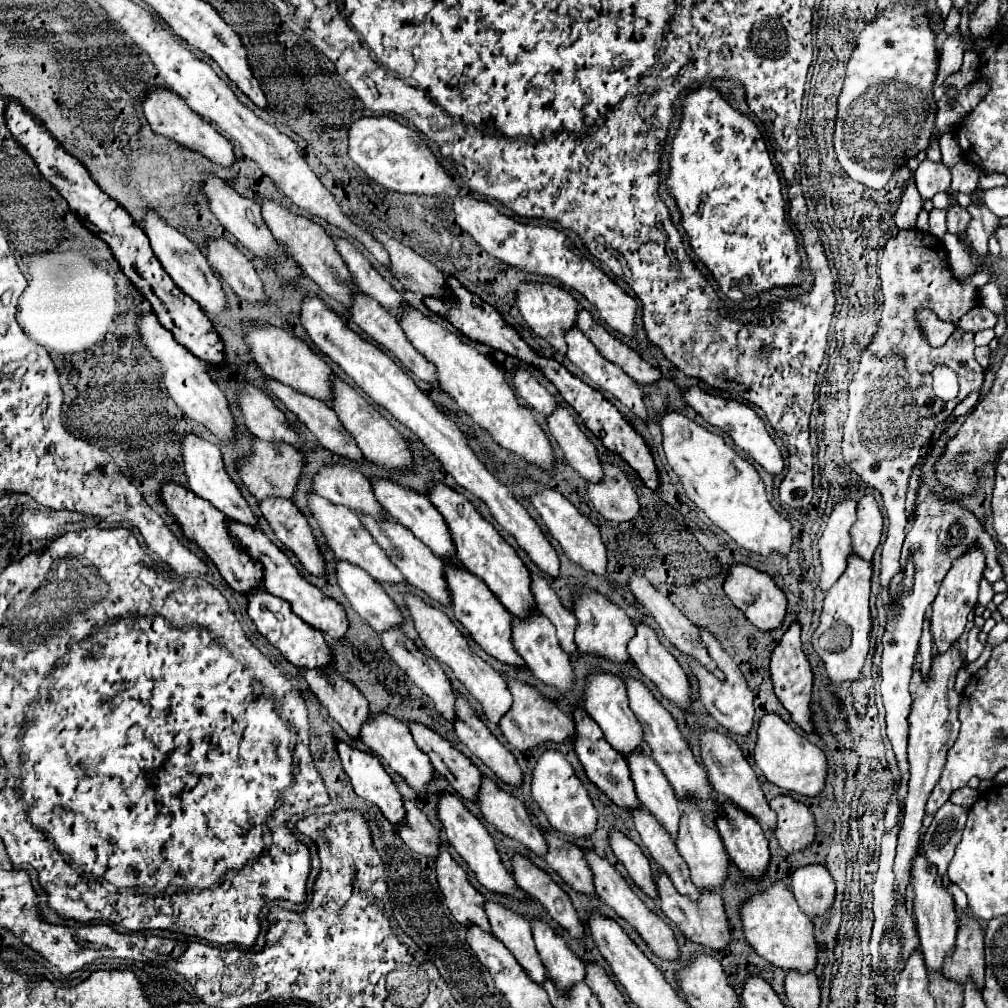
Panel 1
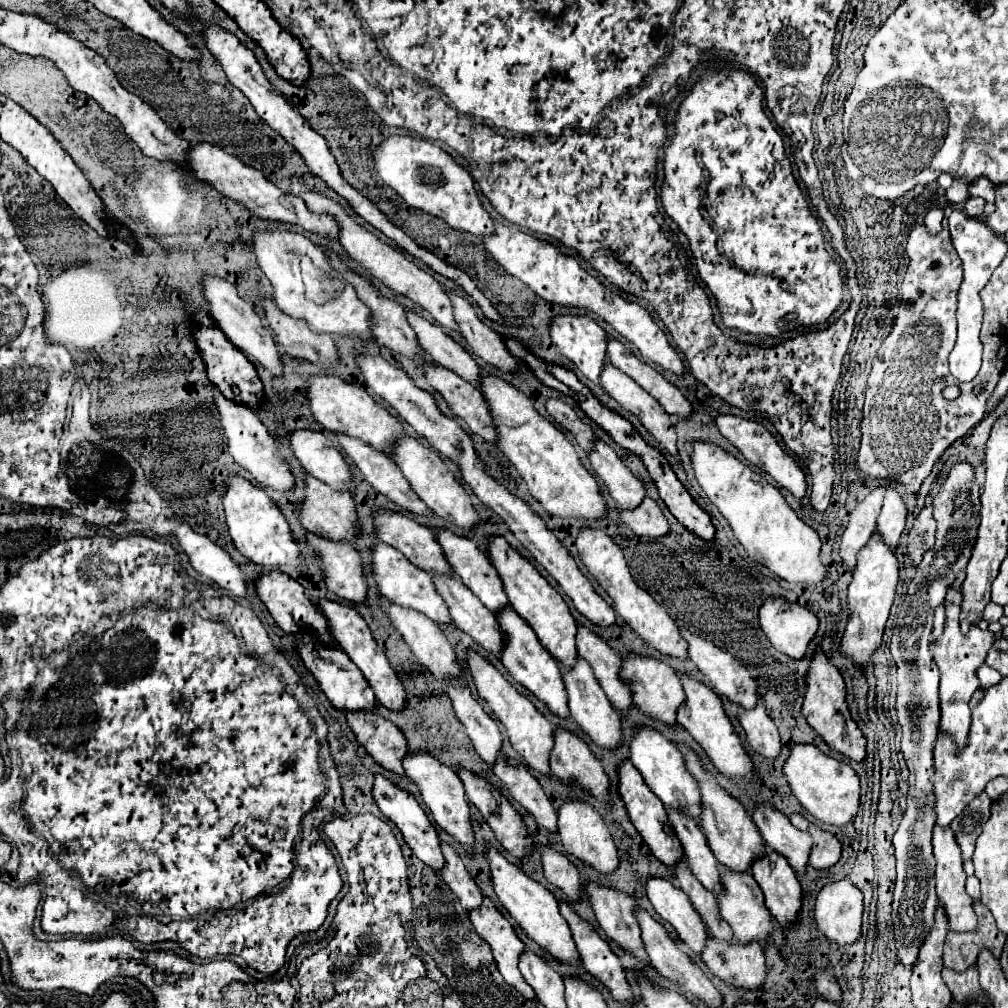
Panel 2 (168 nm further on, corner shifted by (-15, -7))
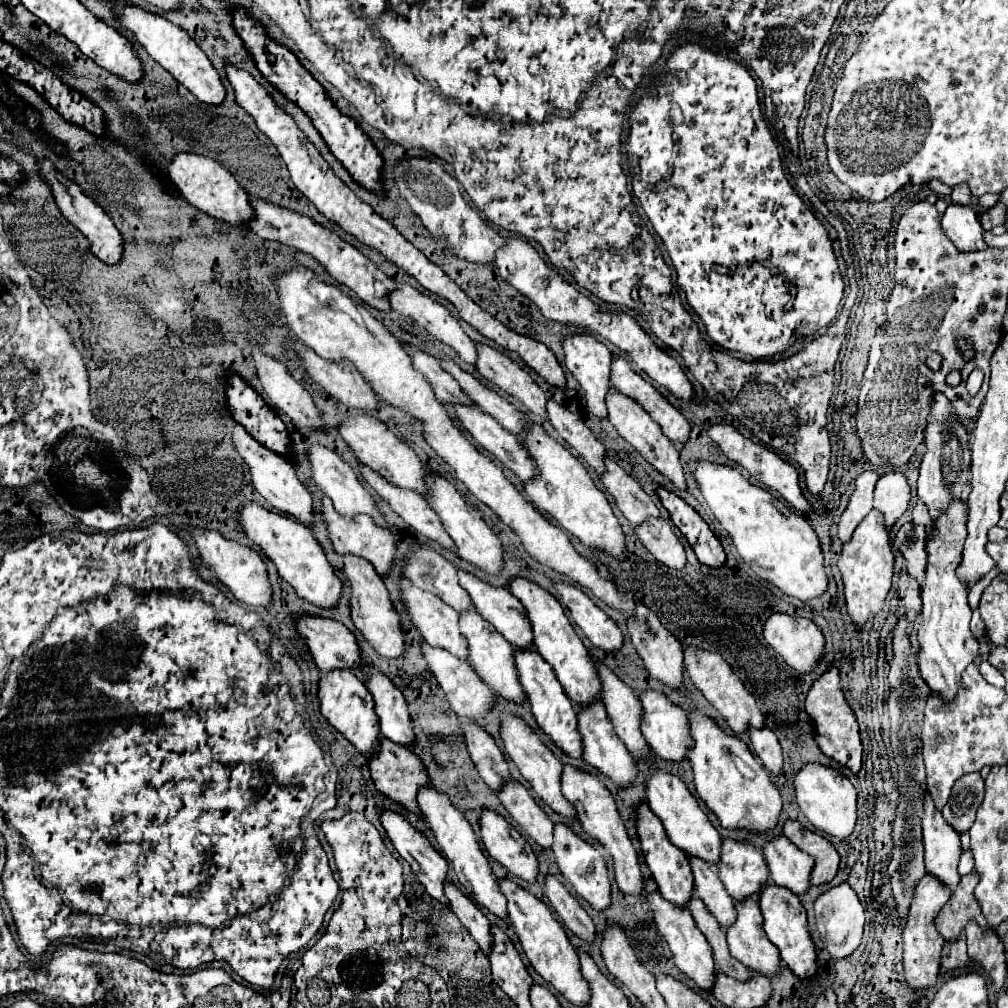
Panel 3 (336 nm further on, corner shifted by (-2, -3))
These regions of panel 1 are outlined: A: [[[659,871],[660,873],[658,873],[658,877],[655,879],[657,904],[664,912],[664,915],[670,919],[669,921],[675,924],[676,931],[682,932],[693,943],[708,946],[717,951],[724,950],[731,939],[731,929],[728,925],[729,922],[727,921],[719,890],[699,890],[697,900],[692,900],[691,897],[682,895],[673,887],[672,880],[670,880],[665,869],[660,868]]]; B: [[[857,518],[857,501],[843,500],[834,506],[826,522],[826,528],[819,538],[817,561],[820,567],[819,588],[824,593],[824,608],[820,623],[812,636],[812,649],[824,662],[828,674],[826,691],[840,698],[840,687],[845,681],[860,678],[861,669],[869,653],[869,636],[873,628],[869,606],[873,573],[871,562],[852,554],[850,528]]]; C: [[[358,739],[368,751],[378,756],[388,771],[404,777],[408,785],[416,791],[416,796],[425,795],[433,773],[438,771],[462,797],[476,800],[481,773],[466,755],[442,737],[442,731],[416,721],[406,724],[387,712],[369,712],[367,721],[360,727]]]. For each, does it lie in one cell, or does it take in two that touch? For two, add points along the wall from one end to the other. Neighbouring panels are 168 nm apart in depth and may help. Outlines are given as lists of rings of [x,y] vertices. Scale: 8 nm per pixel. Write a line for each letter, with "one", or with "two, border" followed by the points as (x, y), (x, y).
A: one
B: two, border (851, 554), (846, 559), (845, 569), (825, 594)
C: two, border (407, 723), (407, 728), (415, 744), (429, 758), (435, 770)

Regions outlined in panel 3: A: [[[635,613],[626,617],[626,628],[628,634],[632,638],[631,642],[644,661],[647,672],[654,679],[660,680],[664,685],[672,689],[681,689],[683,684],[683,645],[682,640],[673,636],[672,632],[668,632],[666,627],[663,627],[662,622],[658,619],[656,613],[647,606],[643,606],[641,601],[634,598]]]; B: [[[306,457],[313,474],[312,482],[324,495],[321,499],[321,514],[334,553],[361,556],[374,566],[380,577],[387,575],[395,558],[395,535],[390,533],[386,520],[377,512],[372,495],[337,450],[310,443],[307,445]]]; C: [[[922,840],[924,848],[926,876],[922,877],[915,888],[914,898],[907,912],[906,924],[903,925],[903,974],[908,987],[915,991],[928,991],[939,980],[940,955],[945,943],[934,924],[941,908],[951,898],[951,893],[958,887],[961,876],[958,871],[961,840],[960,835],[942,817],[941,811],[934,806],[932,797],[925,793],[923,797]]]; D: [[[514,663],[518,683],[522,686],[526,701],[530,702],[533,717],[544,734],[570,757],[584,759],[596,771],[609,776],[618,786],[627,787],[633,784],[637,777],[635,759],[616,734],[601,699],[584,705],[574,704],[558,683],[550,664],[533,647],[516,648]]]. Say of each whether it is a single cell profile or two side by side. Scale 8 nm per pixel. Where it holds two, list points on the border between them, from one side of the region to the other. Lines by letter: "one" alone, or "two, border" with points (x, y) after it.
A: one
B: two, border (324, 496), (331, 500), (333, 507), (342, 515), (365, 513), (379, 526), (388, 529)
C: two, border (927, 874), (933, 875), (951, 892)
D: two, border (574, 704), (576, 730), (579, 733), (581, 742), (581, 757)

